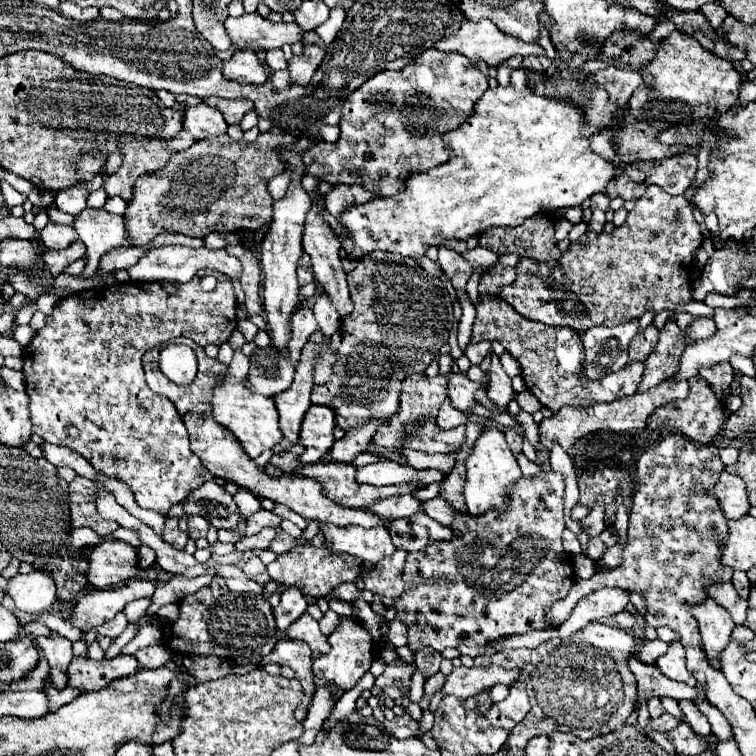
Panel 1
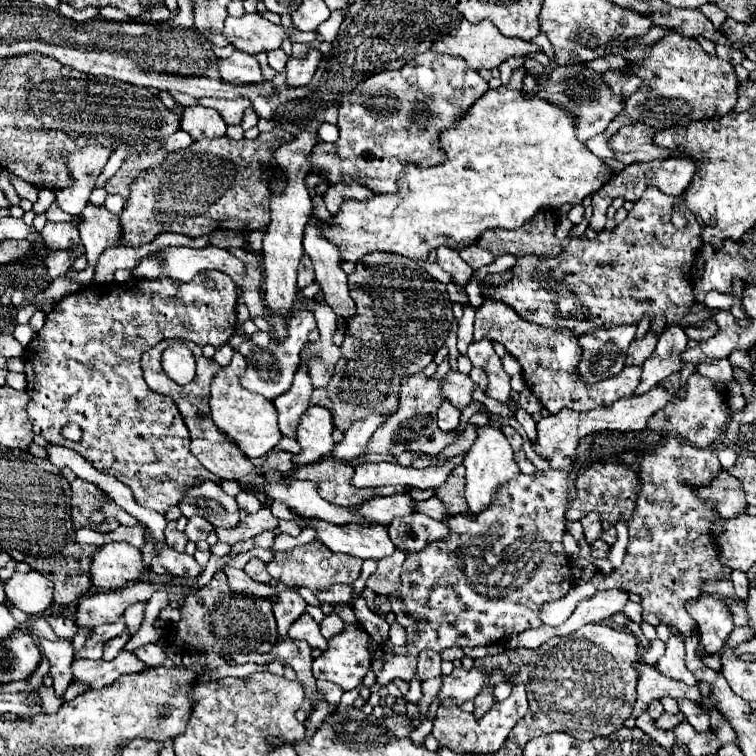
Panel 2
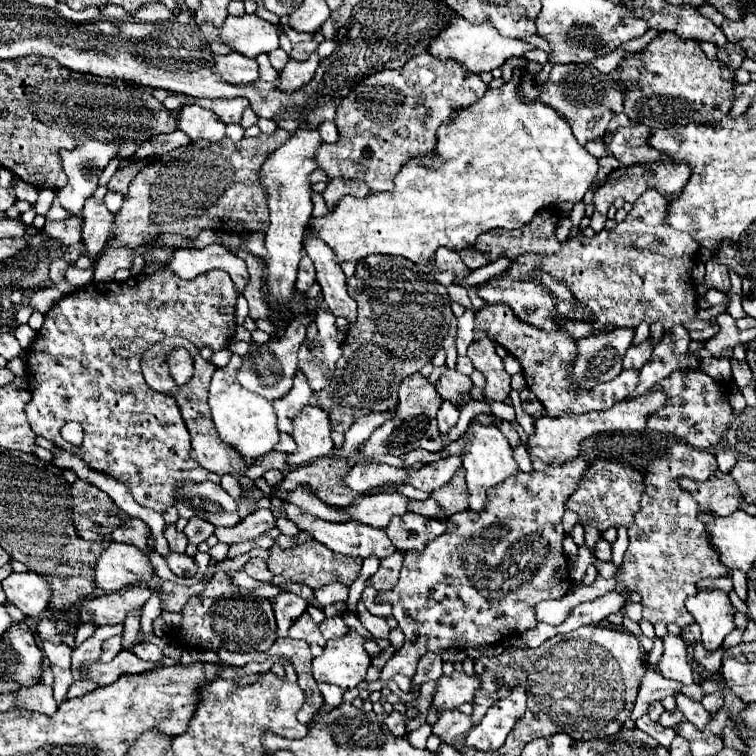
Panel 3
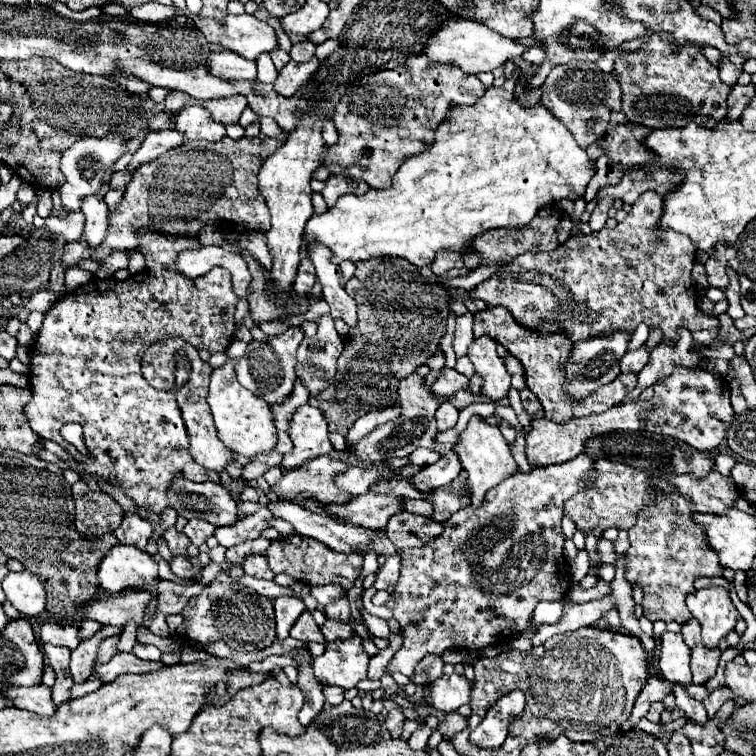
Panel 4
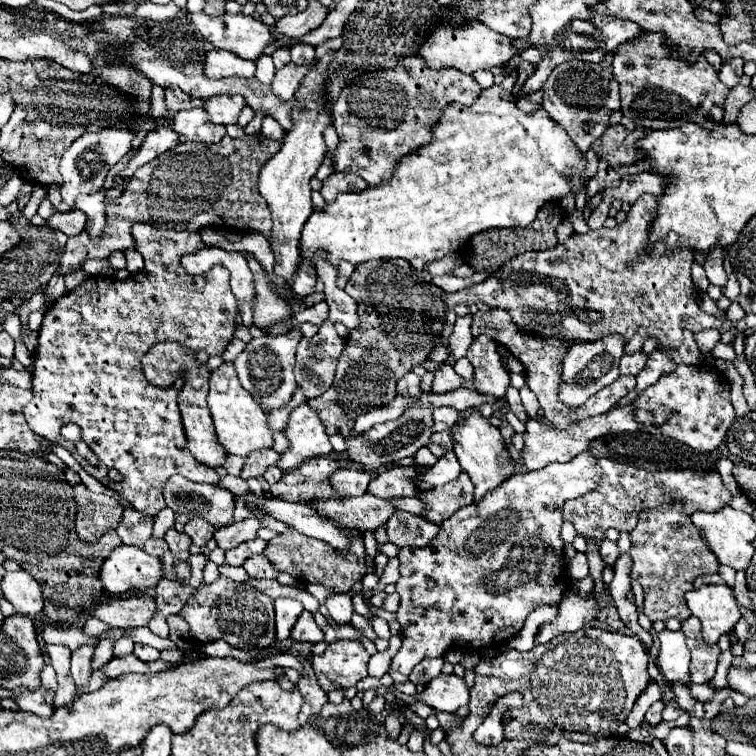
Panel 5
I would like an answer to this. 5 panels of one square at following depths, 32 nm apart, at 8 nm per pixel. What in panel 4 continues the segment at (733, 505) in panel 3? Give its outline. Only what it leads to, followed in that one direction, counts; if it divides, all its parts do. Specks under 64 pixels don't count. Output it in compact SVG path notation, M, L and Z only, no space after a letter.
M718 470L710 472L704 480L696 480L694 476L668 476L670 484L682 490L686 496L694 500L696 512L724 514L734 508L740 492L730 476L722 476Z

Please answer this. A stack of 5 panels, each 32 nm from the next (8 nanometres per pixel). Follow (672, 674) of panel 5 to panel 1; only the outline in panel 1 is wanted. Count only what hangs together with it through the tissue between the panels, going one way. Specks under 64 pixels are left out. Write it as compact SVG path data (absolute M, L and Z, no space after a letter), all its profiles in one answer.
M672 642L670 648L668 648L668 652L656 660L656 666L670 680L684 682L688 686L696 686L694 676L686 670L686 664L684 664L684 648L682 648L680 642Z

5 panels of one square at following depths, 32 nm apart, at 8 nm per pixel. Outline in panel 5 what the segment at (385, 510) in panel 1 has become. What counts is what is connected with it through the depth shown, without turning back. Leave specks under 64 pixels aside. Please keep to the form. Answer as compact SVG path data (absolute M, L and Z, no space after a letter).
M362 494L344 500L316 500L320 504L320 516L336 520L336 524L352 524L352 528L376 530L386 526L388 518L396 512L390 498L378 498Z

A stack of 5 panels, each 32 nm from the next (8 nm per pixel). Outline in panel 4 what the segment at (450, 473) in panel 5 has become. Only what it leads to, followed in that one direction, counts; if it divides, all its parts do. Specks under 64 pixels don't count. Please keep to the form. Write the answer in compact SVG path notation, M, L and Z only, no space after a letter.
M448 452L436 464L422 466L416 474L410 476L410 482L414 484L414 488L418 488L422 492L432 492L432 490L452 482L460 470L462 470L462 464L460 464L458 456L454 452Z

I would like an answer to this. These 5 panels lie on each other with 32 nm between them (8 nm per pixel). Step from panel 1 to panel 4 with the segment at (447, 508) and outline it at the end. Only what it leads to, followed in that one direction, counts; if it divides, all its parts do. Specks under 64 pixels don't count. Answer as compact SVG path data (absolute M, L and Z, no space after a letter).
M404 500L404 508L408 512L422 514L422 516L432 516L432 512L434 512L434 506L430 500Z

